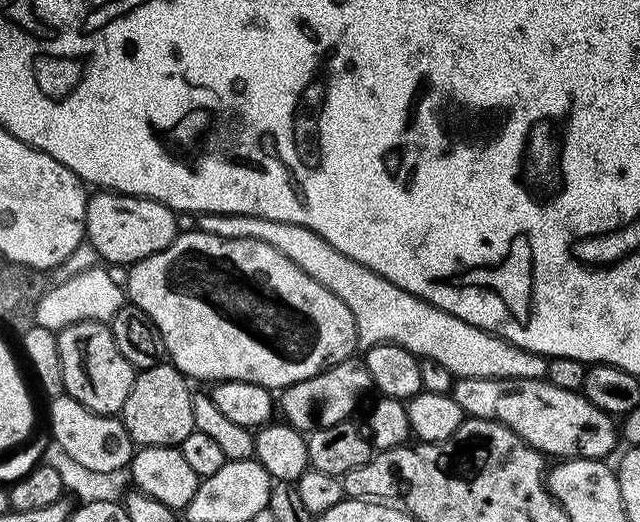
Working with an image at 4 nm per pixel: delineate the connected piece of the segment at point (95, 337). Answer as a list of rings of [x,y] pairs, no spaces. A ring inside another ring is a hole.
[[[84,319],[62,328],[56,335],[56,341],[65,392],[94,413],[119,416],[122,405],[126,405],[126,397],[130,397],[137,368],[122,357],[111,326],[107,322]]]

